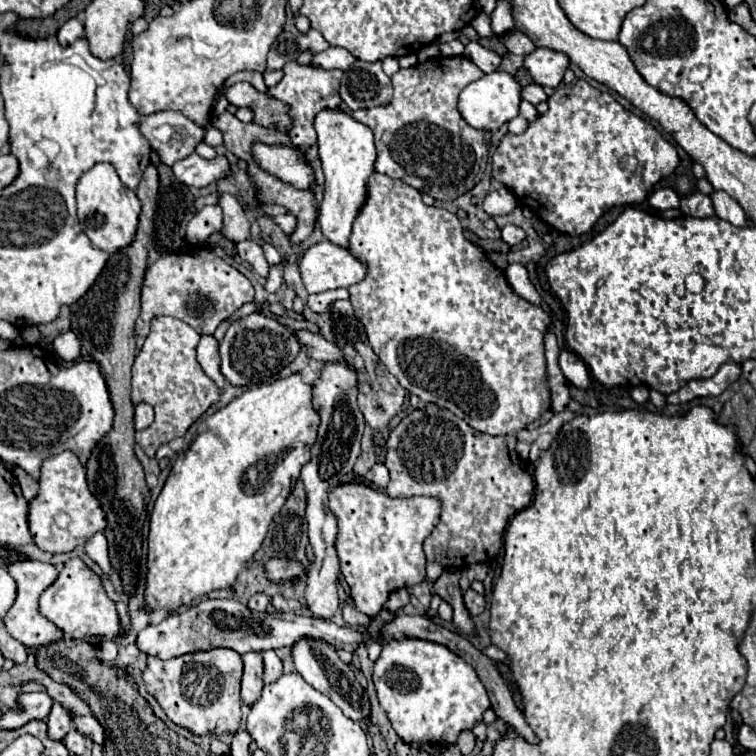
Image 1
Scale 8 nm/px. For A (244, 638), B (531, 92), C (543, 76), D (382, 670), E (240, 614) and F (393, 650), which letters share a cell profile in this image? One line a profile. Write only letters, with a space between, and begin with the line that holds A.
A E
B
C
D F

